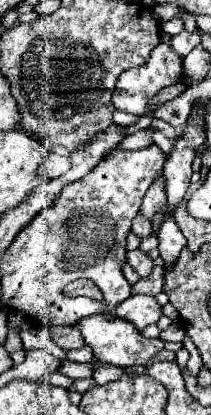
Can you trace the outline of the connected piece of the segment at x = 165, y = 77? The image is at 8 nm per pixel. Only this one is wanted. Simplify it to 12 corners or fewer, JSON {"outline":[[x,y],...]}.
{"outline":[[171,35],[141,67],[123,71],[117,110],[145,115],[155,91],[177,83],[183,59]]}

